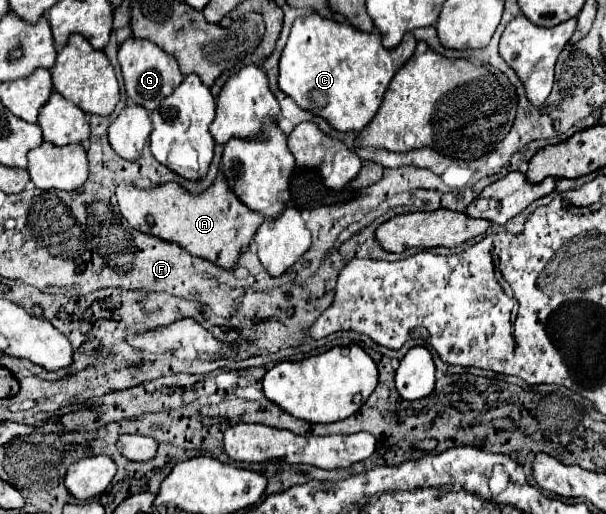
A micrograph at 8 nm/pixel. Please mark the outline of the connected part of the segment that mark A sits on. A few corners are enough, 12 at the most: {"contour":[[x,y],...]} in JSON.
{"contour":[[218,175],[176,183],[118,185],[138,231],[232,269],[266,217]]}

